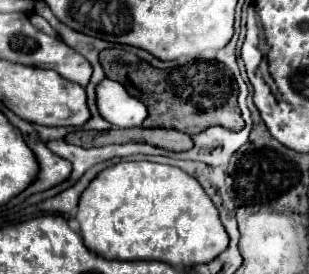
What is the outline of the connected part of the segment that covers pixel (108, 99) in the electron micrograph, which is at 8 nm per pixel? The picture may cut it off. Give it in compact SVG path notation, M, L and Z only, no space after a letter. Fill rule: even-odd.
M104 79L96 85L98 113L114 127L140 127L148 111L144 103L132 97L122 83Z

